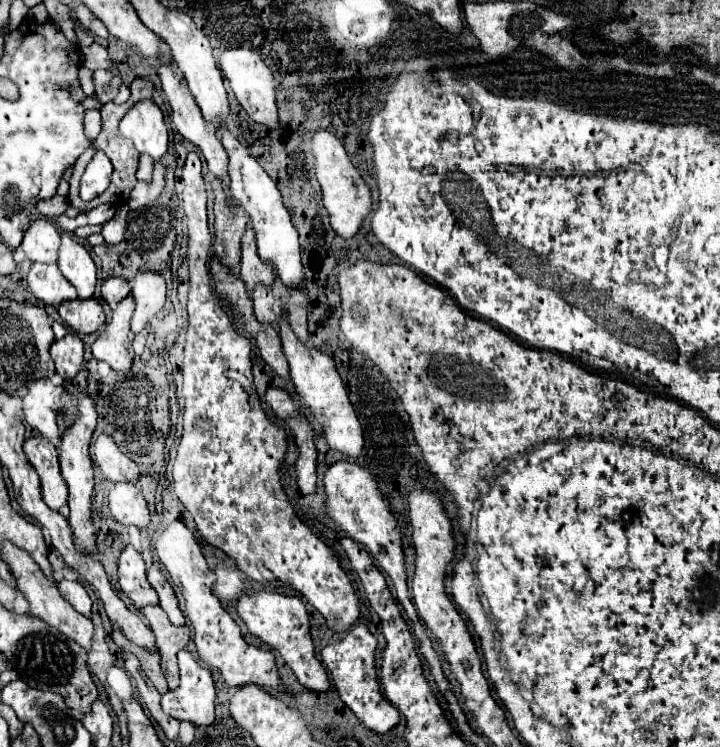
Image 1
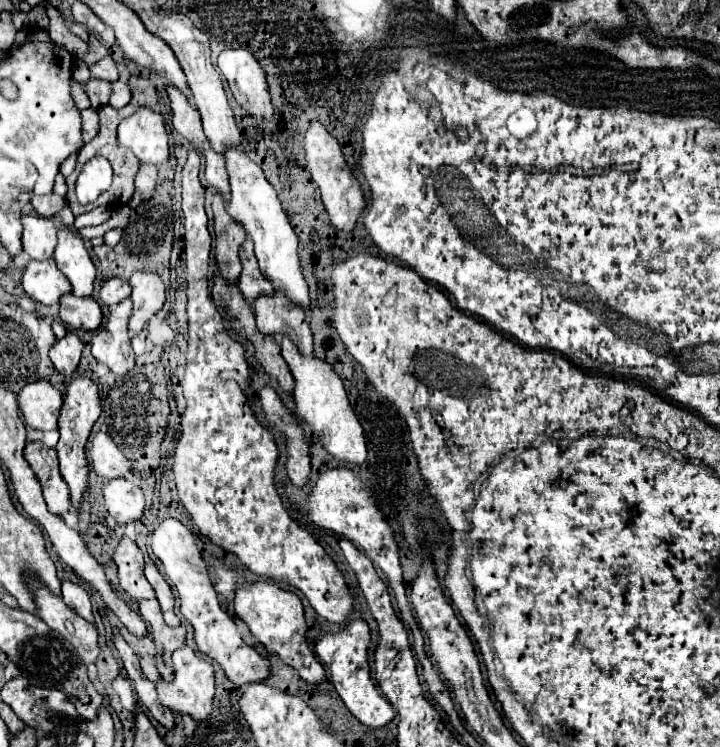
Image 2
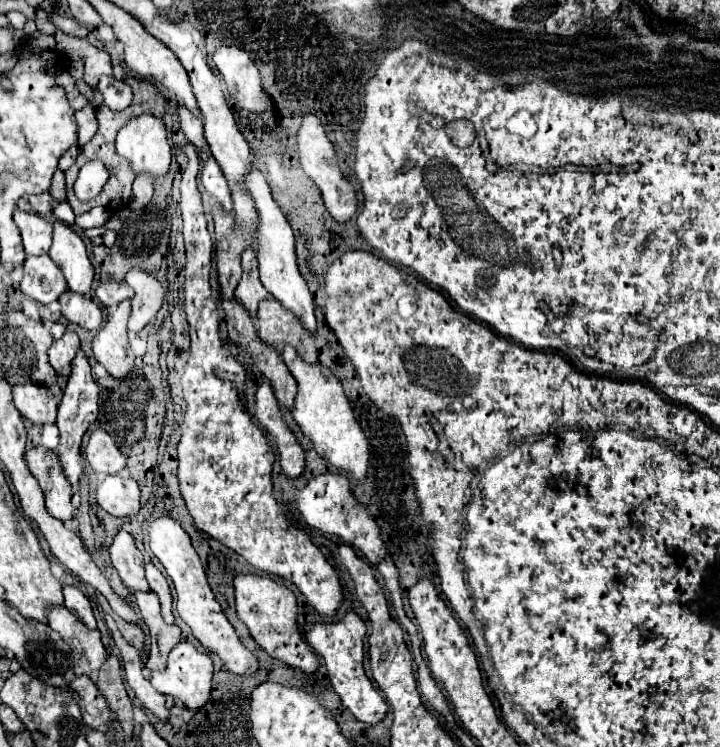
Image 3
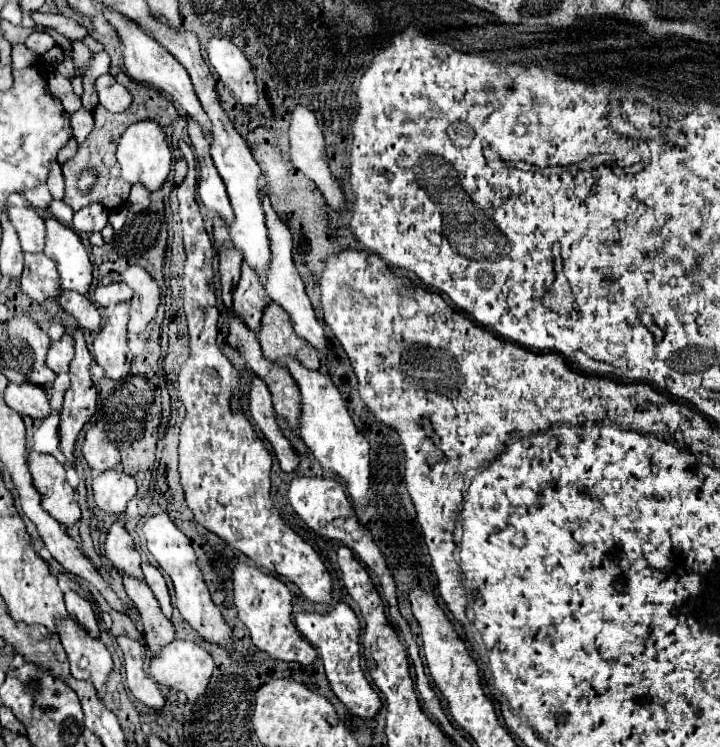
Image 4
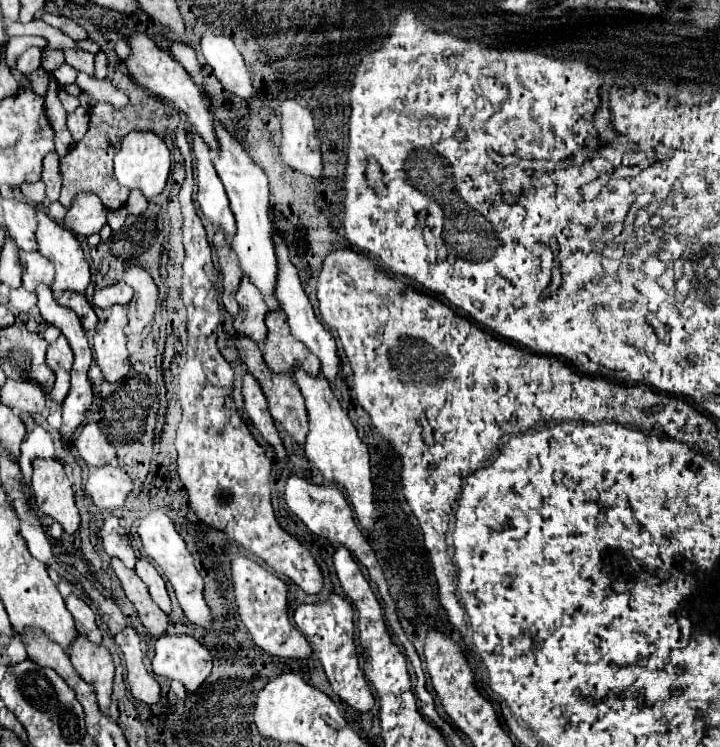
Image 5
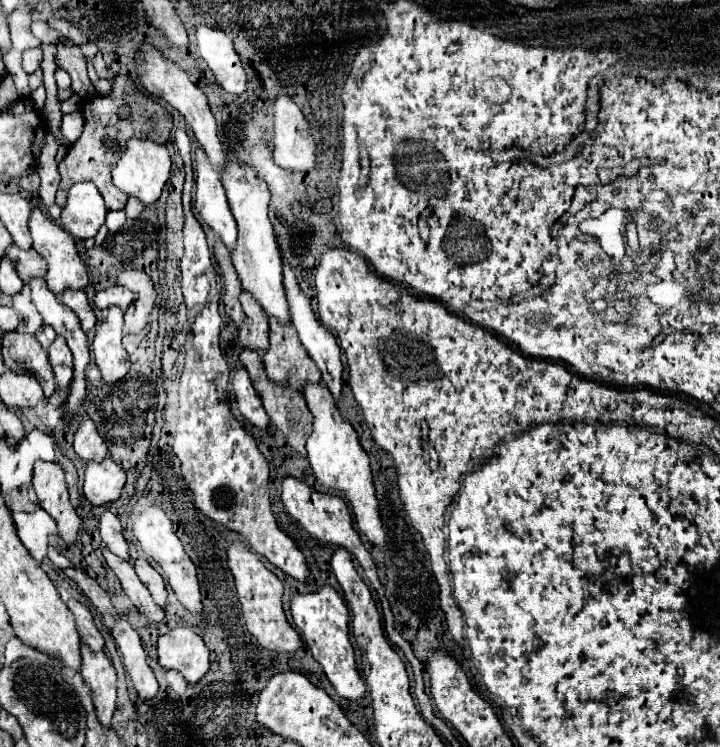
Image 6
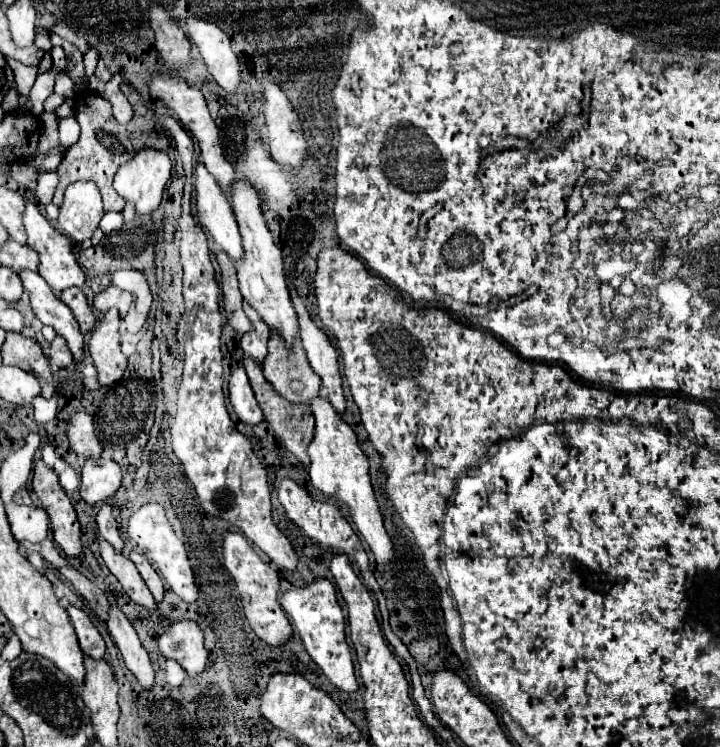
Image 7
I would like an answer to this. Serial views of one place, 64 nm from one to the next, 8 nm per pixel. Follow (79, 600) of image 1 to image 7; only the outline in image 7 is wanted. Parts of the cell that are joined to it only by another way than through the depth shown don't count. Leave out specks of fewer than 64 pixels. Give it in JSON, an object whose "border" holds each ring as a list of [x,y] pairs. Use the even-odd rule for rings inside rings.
{"border":[[[70,604],[70,606],[68,606],[68,614],[70,614],[72,624],[74,624],[74,628],[76,628],[76,634],[78,634],[78,642],[80,642],[82,652],[84,652],[86,656],[92,656],[92,658],[102,658],[104,652],[106,652],[104,638],[100,636],[100,632],[98,632],[96,626],[92,624],[88,612]]]}

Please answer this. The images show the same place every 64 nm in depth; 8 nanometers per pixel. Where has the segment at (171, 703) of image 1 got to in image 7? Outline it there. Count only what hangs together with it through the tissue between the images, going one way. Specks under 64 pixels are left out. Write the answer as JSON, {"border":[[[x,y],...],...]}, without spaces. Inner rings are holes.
{"border":[[[176,622],[160,636],[158,648],[166,660],[176,660],[188,676],[198,676],[208,664],[208,652],[202,640],[204,636],[196,622]]]}

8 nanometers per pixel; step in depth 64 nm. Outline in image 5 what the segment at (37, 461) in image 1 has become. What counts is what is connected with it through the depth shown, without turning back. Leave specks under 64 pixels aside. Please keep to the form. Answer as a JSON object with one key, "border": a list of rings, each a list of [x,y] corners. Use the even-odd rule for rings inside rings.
{"border":[[[36,458],[32,468],[32,490],[38,508],[60,522],[64,532],[76,532],[80,526],[80,512],[74,504],[74,490],[62,464],[54,458]]]}

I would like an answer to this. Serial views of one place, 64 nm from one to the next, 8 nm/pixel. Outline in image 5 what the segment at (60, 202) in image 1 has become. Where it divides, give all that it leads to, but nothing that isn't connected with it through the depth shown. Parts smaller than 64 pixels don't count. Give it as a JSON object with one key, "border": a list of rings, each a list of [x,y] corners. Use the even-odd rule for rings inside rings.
{"border":[[[36,182],[36,184],[22,184],[20,186],[22,194],[32,200],[34,204],[42,204],[46,200],[46,192],[44,192],[44,184],[42,182]]]}

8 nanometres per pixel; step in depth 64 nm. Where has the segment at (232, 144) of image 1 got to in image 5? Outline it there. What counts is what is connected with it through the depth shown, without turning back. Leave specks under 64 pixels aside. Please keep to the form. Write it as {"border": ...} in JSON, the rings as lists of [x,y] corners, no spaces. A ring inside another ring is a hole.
{"border":[[[274,228],[274,246],[276,246],[276,262],[278,262],[278,276],[276,276],[276,300],[280,304],[280,308],[288,314],[288,324],[290,324],[290,332],[304,342],[312,354],[316,354],[322,362],[322,372],[324,376],[334,382],[338,368],[340,368],[340,358],[338,358],[338,350],[336,350],[336,342],[332,338],[332,334],[316,320],[316,314],[312,310],[312,304],[308,300],[308,296],[304,294],[304,288],[300,284],[300,276],[298,270],[294,268],[294,264],[288,258],[288,244],[284,242],[284,236]]]}

